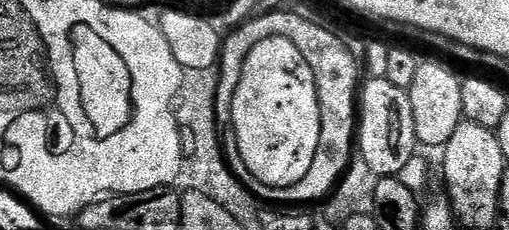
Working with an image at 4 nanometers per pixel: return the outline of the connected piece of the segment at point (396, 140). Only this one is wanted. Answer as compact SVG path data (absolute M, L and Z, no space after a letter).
M386 79L368 80L358 96L358 156L374 170L377 178L397 177L406 162L417 155L418 141L414 134L414 114L407 91L392 86Z

